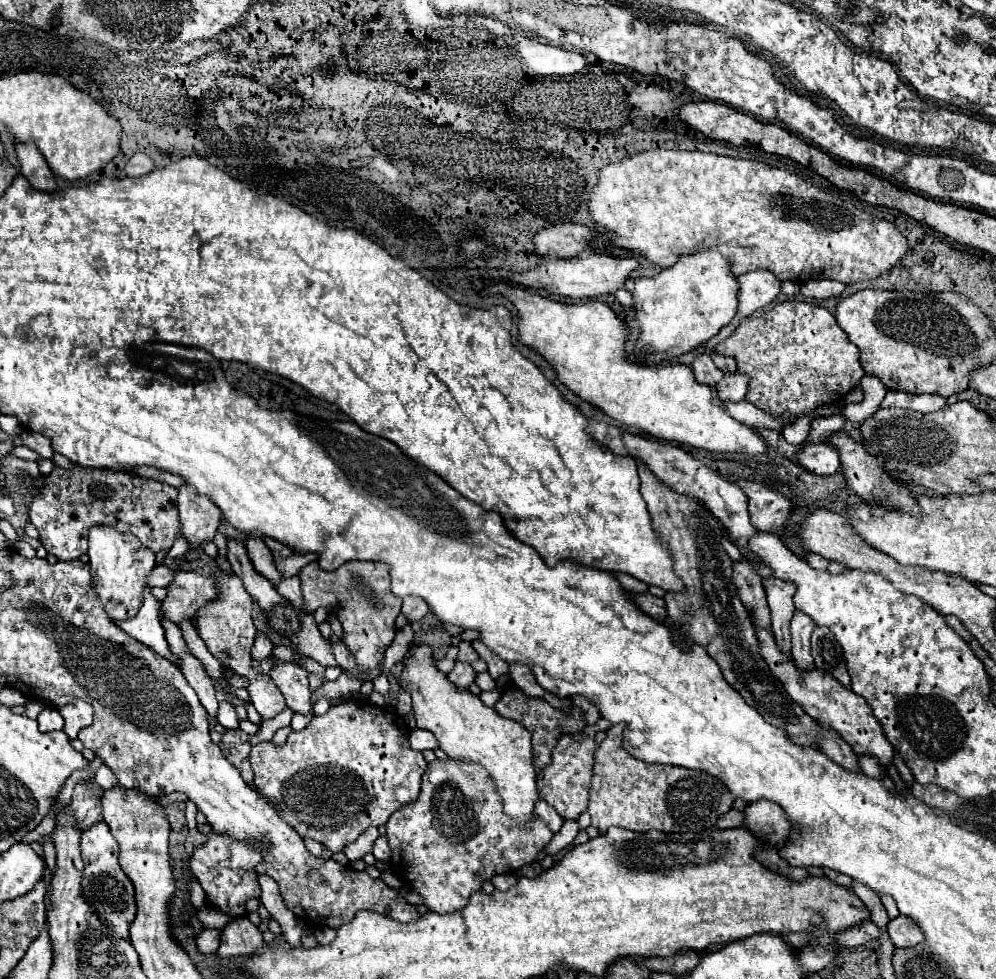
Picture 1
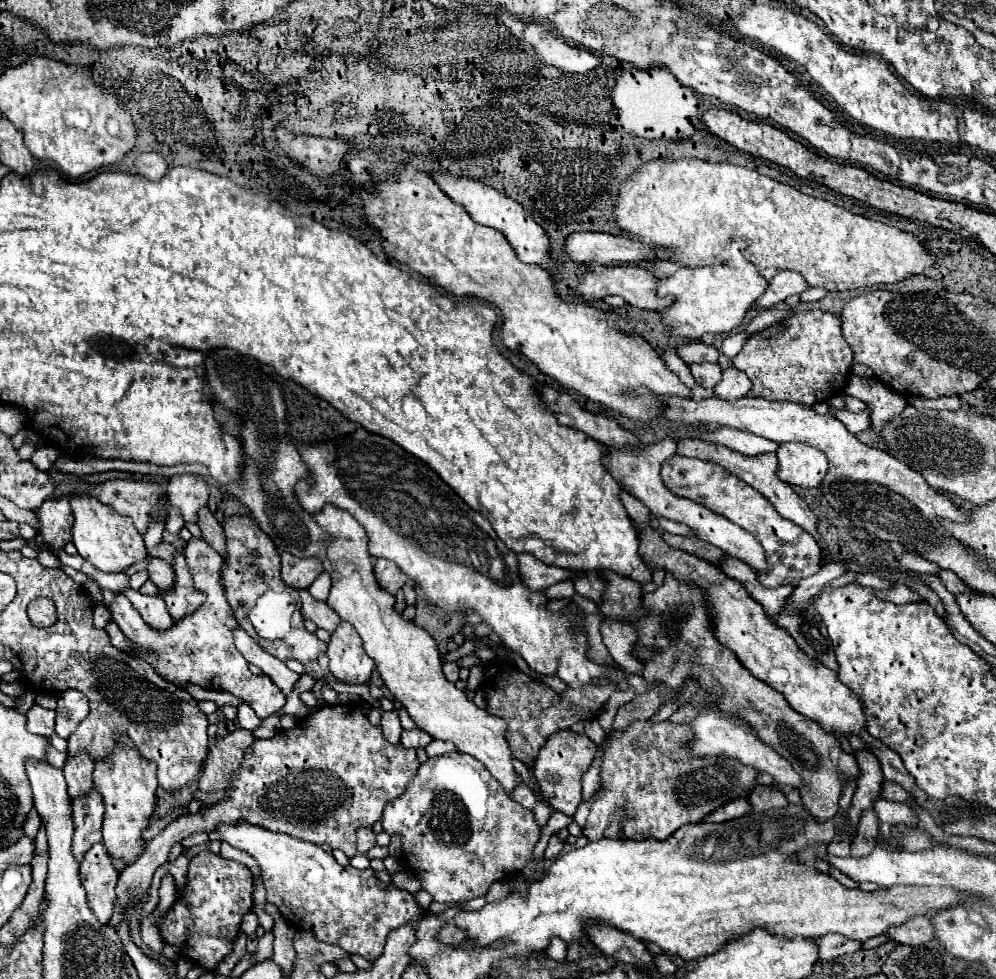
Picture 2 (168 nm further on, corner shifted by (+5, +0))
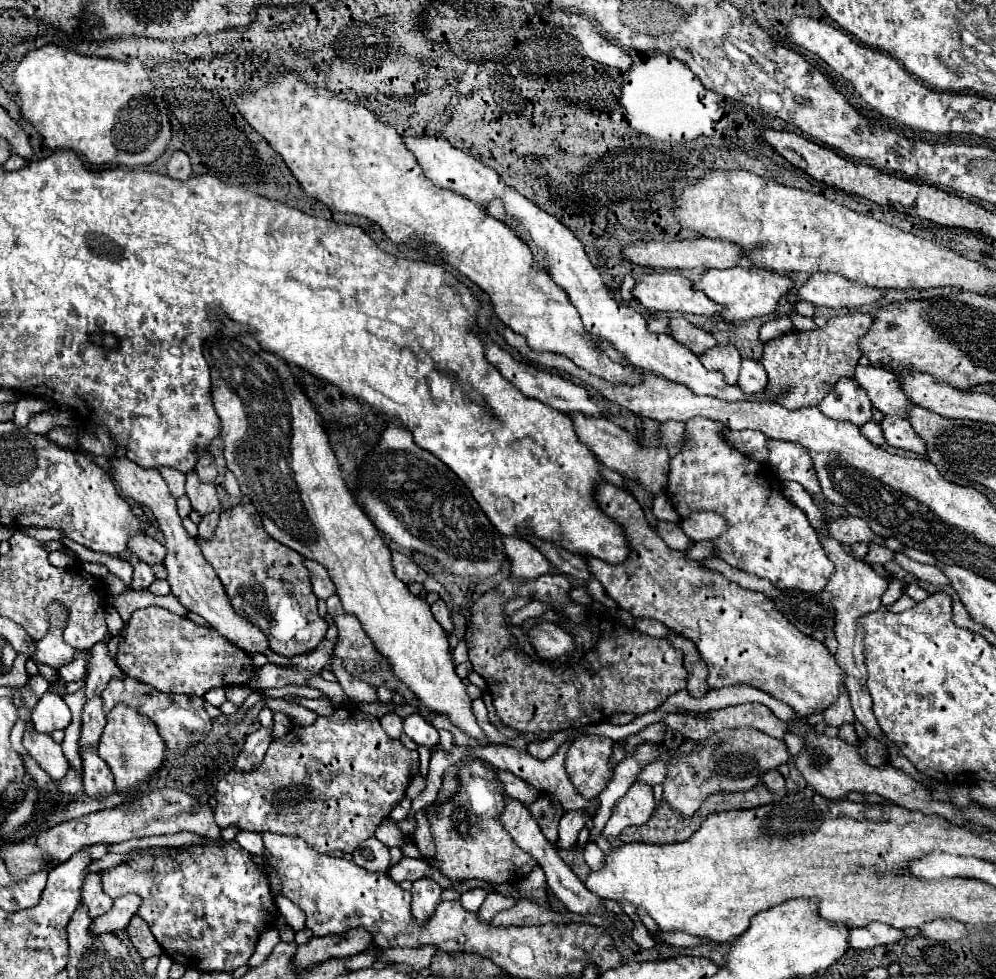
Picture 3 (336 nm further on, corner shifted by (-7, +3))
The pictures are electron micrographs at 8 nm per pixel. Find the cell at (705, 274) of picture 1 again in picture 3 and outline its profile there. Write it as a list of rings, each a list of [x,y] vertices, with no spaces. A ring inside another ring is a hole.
[[[732,267],[732,269],[708,269],[702,275],[702,281],[698,281],[696,285],[702,293],[706,293],[708,299],[716,301],[718,305],[724,305],[720,317],[724,317],[726,321],[742,321],[774,313],[780,297],[794,287],[794,281],[786,275],[758,267]]]

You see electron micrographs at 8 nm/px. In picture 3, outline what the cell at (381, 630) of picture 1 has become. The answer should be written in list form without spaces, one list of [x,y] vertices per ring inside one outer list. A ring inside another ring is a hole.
[[[392,551],[392,565],[394,565],[396,577],[398,577],[400,581],[404,581],[404,583],[414,583],[414,581],[422,583],[422,581],[428,577],[428,573],[426,573],[424,569],[420,569],[420,567],[418,567],[408,555],[404,555],[404,553]]]

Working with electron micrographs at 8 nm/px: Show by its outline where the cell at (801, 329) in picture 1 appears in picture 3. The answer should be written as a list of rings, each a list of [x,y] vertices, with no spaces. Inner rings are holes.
[[[864,313],[832,317],[828,319],[824,329],[816,329],[810,333],[790,331],[774,341],[768,341],[764,345],[764,357],[762,357],[762,365],[768,373],[766,391],[774,395],[786,391],[786,395],[778,403],[788,409],[816,405],[836,383],[836,379],[854,377],[854,369],[858,365],[858,359],[862,357],[858,341],[862,335],[868,333],[872,321],[874,319]]]

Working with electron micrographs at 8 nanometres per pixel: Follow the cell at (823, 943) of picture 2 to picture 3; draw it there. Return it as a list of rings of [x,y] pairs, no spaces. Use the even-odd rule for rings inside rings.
[[[872,923],[868,927],[858,927],[850,931],[850,947],[854,949],[872,949],[876,945],[888,945],[900,941],[904,931],[896,927],[888,927],[884,923]]]

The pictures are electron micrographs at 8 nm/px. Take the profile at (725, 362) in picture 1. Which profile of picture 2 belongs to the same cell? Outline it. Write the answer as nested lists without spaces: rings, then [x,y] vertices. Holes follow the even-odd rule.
[[[690,342],[688,346],[678,348],[678,356],[690,366],[696,362],[718,362],[718,350],[704,342]]]

